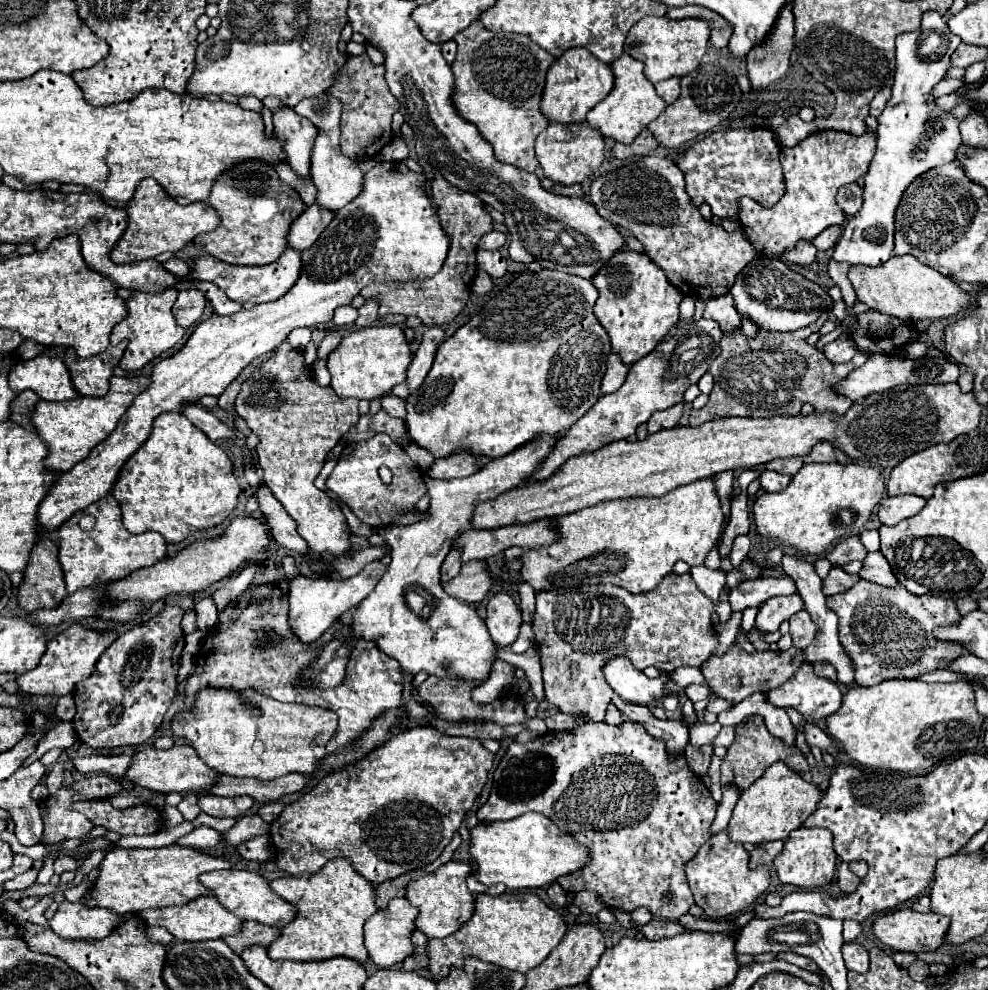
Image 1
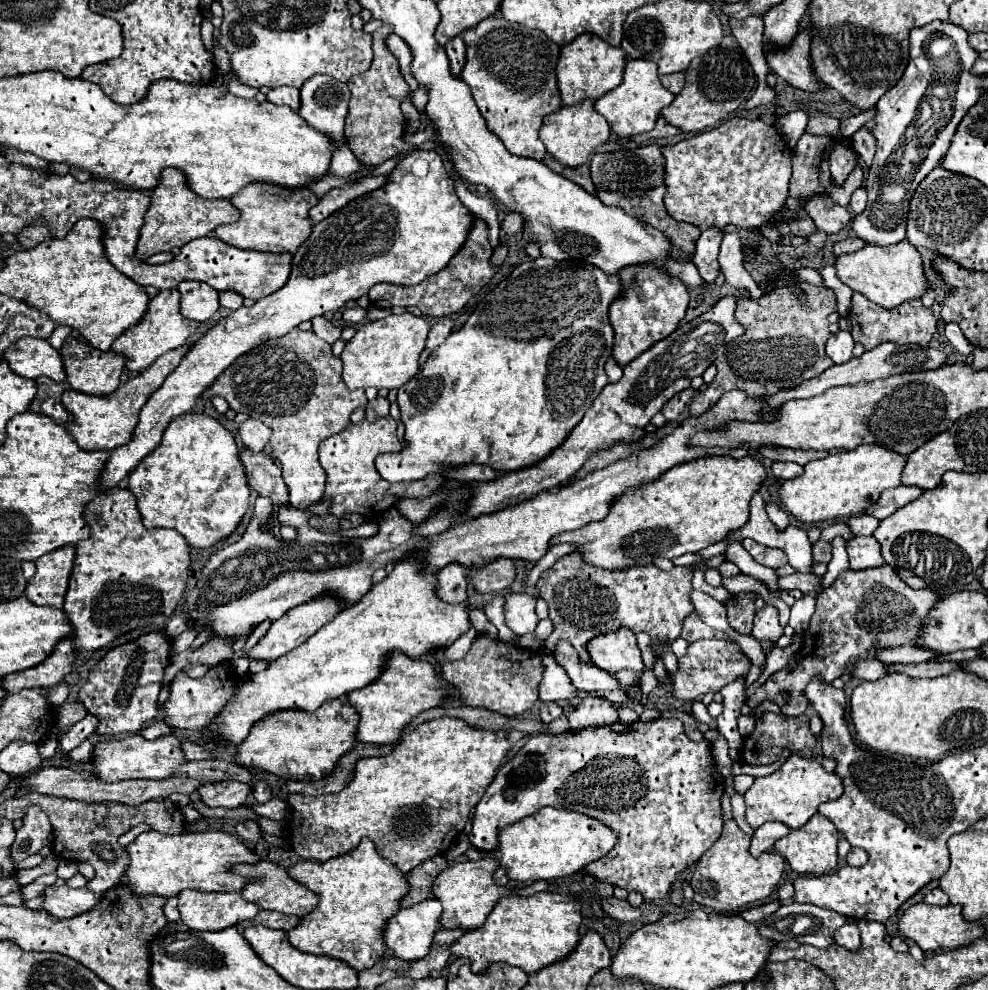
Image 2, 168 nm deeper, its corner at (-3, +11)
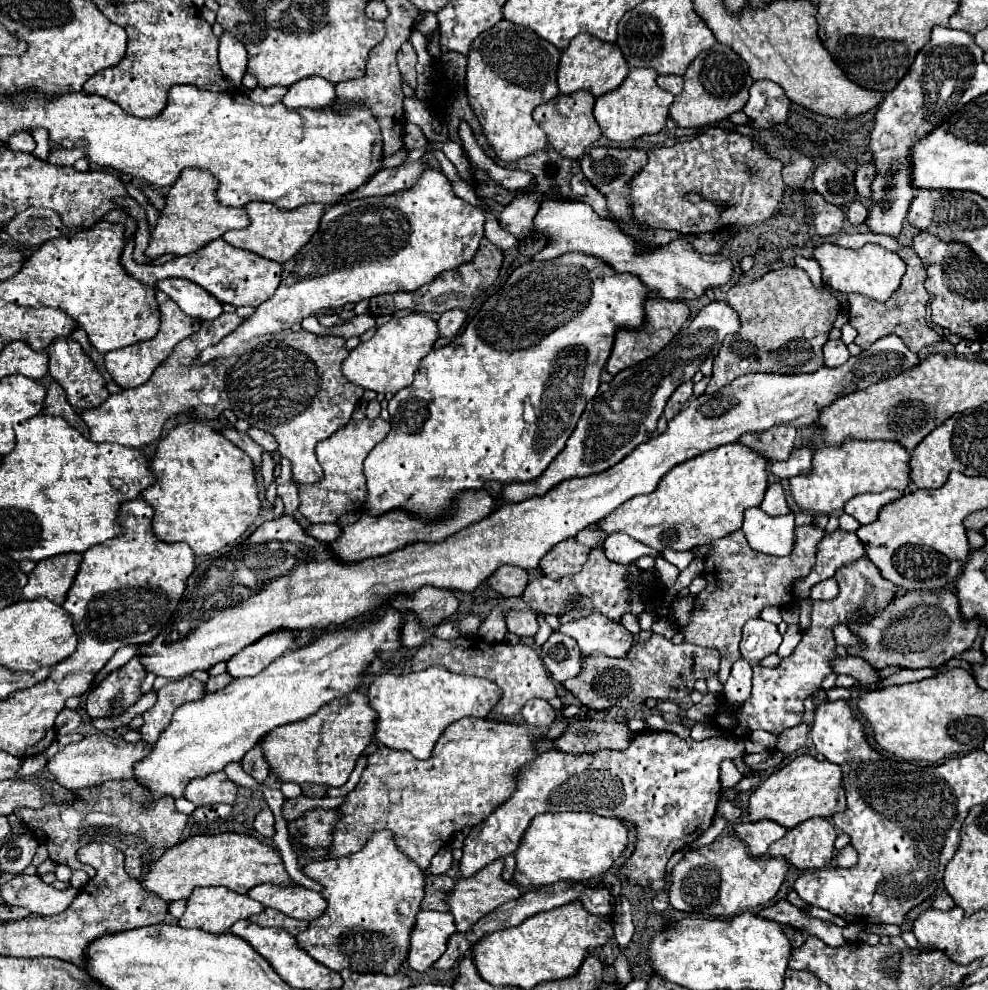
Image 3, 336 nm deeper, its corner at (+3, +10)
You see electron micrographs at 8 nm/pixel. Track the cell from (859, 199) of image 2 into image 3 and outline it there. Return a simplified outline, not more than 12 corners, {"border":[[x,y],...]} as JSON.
{"border":[[858,200],[848,208],[848,220],[862,224],[868,218],[866,206]]}

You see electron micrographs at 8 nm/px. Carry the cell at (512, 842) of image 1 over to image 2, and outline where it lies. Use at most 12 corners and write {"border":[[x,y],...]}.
{"border":[[542,807],[500,829],[512,881],[554,881],[604,857],[616,835]]}

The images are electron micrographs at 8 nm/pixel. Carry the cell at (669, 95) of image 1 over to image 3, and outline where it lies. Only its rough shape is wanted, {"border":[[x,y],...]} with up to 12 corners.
{"border":[[658,76],[658,86],[676,96],[682,76]]}

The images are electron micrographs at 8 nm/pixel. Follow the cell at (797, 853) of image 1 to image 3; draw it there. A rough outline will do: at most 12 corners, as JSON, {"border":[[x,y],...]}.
{"border":[[826,818],[790,828],[768,850],[800,870],[832,862],[836,828]]}

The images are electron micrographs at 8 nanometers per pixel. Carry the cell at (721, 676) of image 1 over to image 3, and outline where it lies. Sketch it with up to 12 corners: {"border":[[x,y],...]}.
{"border":[[652,634],[580,656],[562,686],[590,710],[682,704],[718,652]]}

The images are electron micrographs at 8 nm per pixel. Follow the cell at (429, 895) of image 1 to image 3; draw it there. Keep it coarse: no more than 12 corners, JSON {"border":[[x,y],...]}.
{"border":[[504,860],[448,894],[458,932],[468,932],[520,890],[502,878]]}

